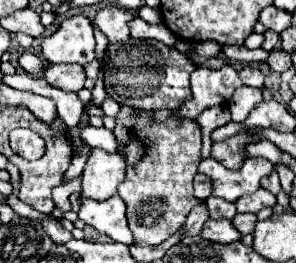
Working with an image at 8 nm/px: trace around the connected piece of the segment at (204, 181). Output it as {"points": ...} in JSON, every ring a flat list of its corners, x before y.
{"points":[[197,175,195,177,195,195,199,197,199,199,207,199,207,197,211,197,213,195,213,191,211,191,211,181,209,181,209,177,205,177,205,175]]}

